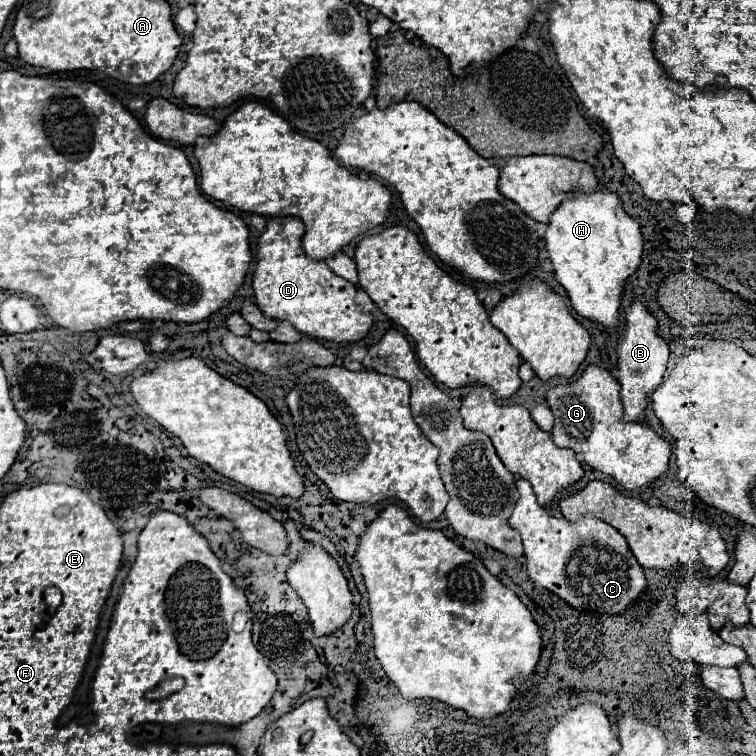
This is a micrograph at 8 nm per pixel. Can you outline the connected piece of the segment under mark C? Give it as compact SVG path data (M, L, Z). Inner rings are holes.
M518 478L516 488L520 498L508 522L522 536L526 570L534 584L558 594L576 610L600 610L604 614L624 612L644 592L642 566L630 552L628 542L610 524L590 514L570 522L560 510L540 506L528 480Z

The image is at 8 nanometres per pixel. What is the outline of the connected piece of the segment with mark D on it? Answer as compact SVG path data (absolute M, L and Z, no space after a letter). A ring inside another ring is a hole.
M272 216L256 244L256 268L252 274L254 298L260 310L276 320L288 320L298 332L318 340L356 342L366 336L372 326L372 316L356 302L356 286L336 276L324 260L304 256L300 238L304 232L302 220L294 216Z

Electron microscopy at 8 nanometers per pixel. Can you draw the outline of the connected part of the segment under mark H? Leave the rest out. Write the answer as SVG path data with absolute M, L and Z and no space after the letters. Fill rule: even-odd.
M598 190L592 194L586 192L574 192L568 200L564 200L550 216L548 228L544 232L546 246L550 260L554 264L556 280L564 286L572 308L604 326L616 326L618 324L618 308L620 308L620 294L624 280L636 272L642 258L642 234L638 222L626 214L620 198L612 190Z

